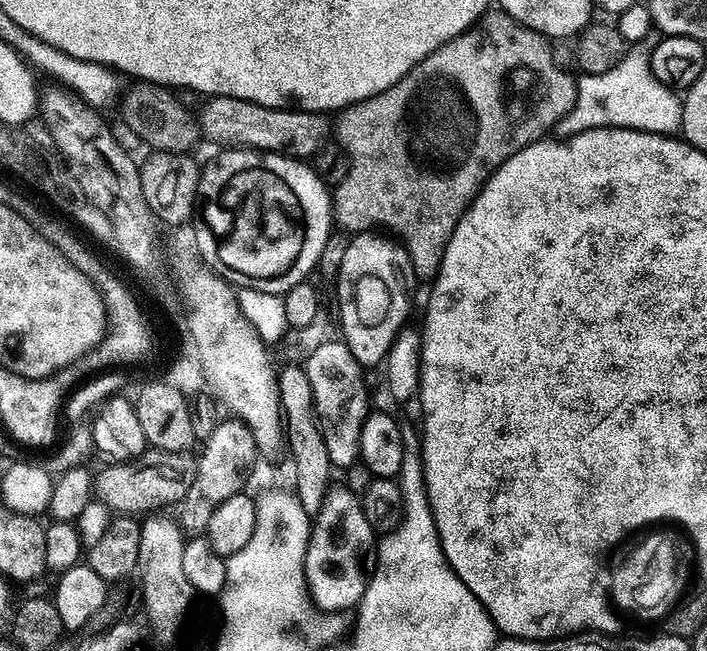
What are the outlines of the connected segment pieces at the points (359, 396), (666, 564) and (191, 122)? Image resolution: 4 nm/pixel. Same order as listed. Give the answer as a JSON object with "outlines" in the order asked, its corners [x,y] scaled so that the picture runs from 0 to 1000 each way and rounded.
{"outlines":[[[[479,521],[453,528],[427,559],[443,599],[443,624],[447,645],[460,674],[461,693],[471,720],[489,722],[509,704],[509,668],[515,644],[521,639],[521,590],[515,585],[516,567],[495,544]]],[[[922,817],[908,825],[878,857],[877,868],[866,879],[866,897],[863,891],[863,922],[873,935],[884,934],[911,952],[934,955],[956,932],[969,914],[966,909],[967,896],[973,891],[973,866],[976,873],[975,856],[973,860],[967,856],[969,831],[963,819],[956,817]]],[[[199,123],[187,126],[181,137],[174,137],[173,151],[175,155],[170,160],[170,172],[173,177],[173,189],[184,194],[184,200],[190,200],[190,206],[195,206],[195,212],[201,212],[201,218],[209,223],[211,229],[222,233],[257,233],[264,235],[266,227],[272,227],[277,221],[277,214],[284,214],[283,186],[274,177],[273,167],[264,160],[259,160],[253,146],[242,134],[233,132],[226,126],[214,123]]]]}

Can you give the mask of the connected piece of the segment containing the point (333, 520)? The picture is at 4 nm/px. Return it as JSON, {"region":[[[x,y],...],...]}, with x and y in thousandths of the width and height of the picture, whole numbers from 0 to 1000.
{"region":[[[465,742],[455,774],[453,774],[453,783],[441,794],[440,820],[434,829],[433,863],[430,865],[436,909],[448,935],[454,940],[485,942],[496,939],[508,929],[516,912],[521,886],[518,873],[515,879],[515,857],[528,849],[530,837],[532,814],[511,780],[508,760],[498,756],[488,742]]]}

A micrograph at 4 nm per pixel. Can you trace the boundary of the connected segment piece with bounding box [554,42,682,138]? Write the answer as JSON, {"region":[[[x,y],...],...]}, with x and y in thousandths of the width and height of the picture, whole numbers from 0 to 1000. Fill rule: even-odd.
{"region":[[[915,66],[895,68],[884,78],[880,95],[868,101],[868,108],[857,108],[857,114],[826,114],[815,124],[815,155],[806,169],[786,189],[785,207],[792,212],[816,209],[836,197],[895,197],[904,203],[931,203],[935,206],[956,206],[962,203],[965,187],[965,154],[952,137],[942,134],[928,118],[922,106],[922,89]]]}

